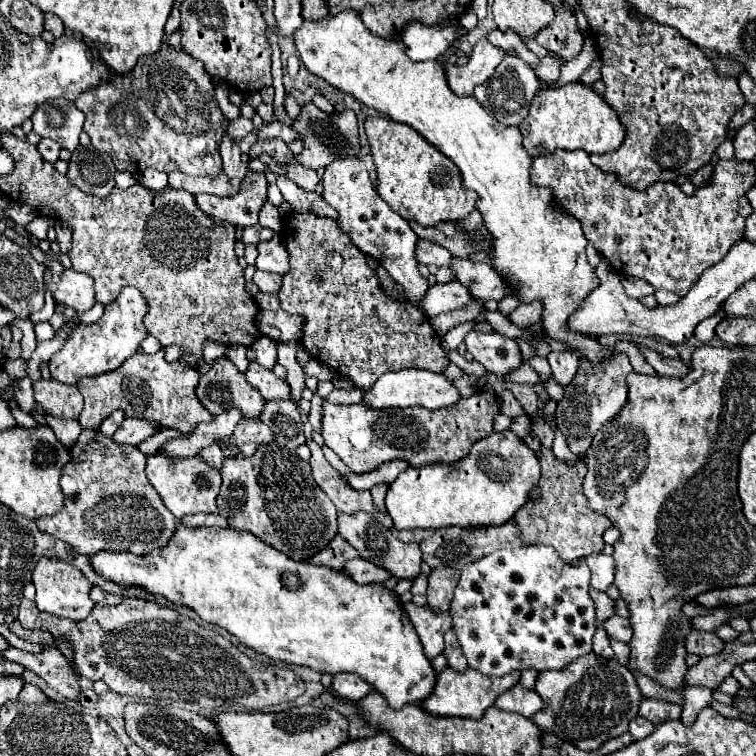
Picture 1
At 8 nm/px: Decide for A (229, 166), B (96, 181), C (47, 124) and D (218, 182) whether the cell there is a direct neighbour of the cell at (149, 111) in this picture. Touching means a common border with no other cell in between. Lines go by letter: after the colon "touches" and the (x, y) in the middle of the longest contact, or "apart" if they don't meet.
A: touches (219, 151)
B: touches (105, 153)
C: touches (81, 110)
D: touches (193, 176)

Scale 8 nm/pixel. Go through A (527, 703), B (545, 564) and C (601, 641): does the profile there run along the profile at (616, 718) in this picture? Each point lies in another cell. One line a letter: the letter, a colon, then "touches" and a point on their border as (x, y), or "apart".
A: touches (542, 701)
B: touches (566, 665)
C: touches (601, 655)

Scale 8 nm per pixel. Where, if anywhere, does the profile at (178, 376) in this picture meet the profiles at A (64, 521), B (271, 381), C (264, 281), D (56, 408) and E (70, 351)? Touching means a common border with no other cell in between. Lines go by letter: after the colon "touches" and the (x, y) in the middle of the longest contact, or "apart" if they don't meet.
A: touches (90, 428)
B: apart
C: apart
D: touches (82, 399)
E: touches (108, 371)

